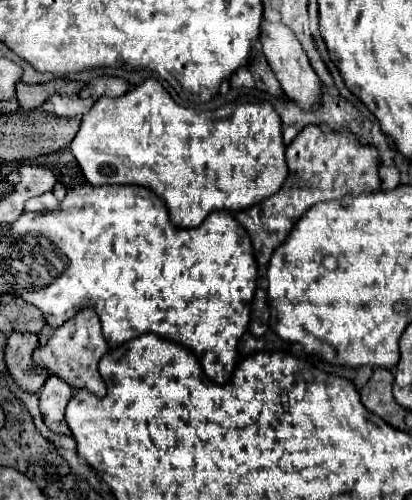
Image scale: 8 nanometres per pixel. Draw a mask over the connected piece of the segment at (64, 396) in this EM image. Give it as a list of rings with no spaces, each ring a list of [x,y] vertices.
[[[49,376],[39,398],[41,398],[41,414],[45,418],[45,424],[57,432],[57,434],[71,434],[69,426],[65,424],[65,406],[73,394],[73,388],[69,384],[61,384],[57,376]]]

